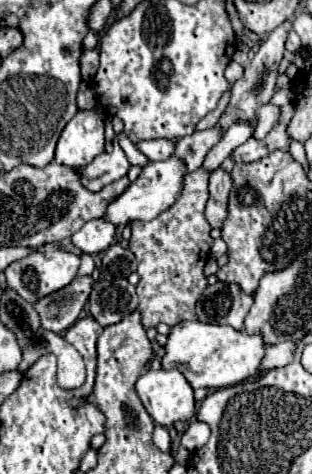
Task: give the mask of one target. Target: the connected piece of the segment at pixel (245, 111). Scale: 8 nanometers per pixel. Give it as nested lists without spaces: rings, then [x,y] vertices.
[[[286,20],[274,32],[270,32],[268,38],[260,44],[260,50],[256,52],[256,56],[252,58],[252,62],[244,68],[244,76],[236,84],[232,84],[232,98],[230,98],[230,102],[228,102],[222,118],[218,122],[218,126],[222,130],[226,130],[238,118],[252,118],[262,104],[270,102],[270,98],[274,96],[274,90],[276,90],[278,64],[280,64],[280,60],[284,56],[284,40],[286,40],[286,36],[288,36],[290,30],[292,30],[292,20]]]

